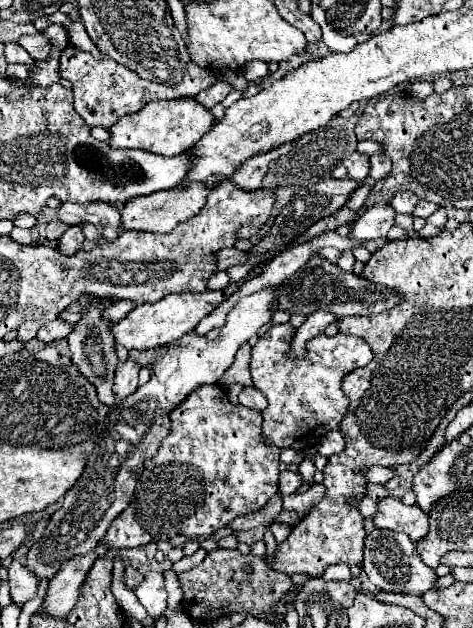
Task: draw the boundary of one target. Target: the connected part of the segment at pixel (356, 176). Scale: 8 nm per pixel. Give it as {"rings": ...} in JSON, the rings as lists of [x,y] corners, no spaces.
{"rings":[[[352,153],[348,157],[344,157],[344,167],[348,169],[348,177],[362,183],[368,177],[370,171],[370,163],[368,163],[368,155],[360,155],[360,153]]]}

